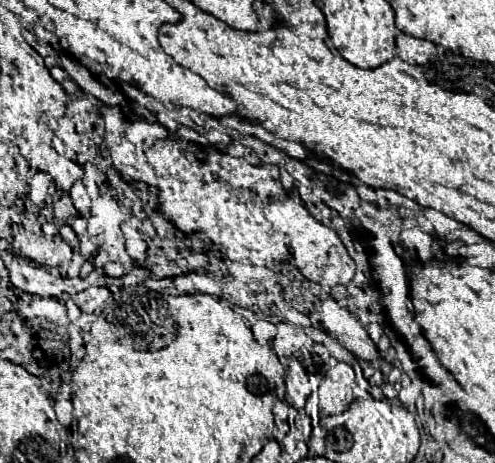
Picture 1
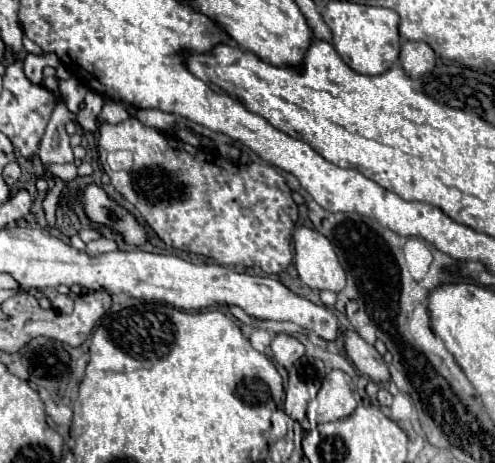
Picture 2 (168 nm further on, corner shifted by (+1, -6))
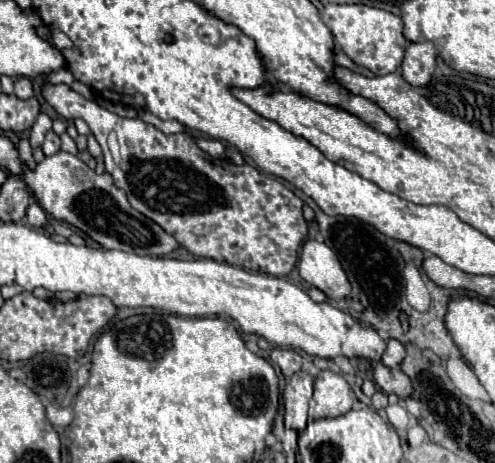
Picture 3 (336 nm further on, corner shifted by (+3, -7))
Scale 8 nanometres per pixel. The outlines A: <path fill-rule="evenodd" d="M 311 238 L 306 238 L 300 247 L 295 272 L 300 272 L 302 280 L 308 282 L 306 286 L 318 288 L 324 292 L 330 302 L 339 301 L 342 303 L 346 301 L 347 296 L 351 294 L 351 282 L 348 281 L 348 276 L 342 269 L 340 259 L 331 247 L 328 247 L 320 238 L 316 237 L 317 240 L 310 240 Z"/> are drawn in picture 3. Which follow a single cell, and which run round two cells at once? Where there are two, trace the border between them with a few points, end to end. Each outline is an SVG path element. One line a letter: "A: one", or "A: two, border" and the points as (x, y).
A: one

